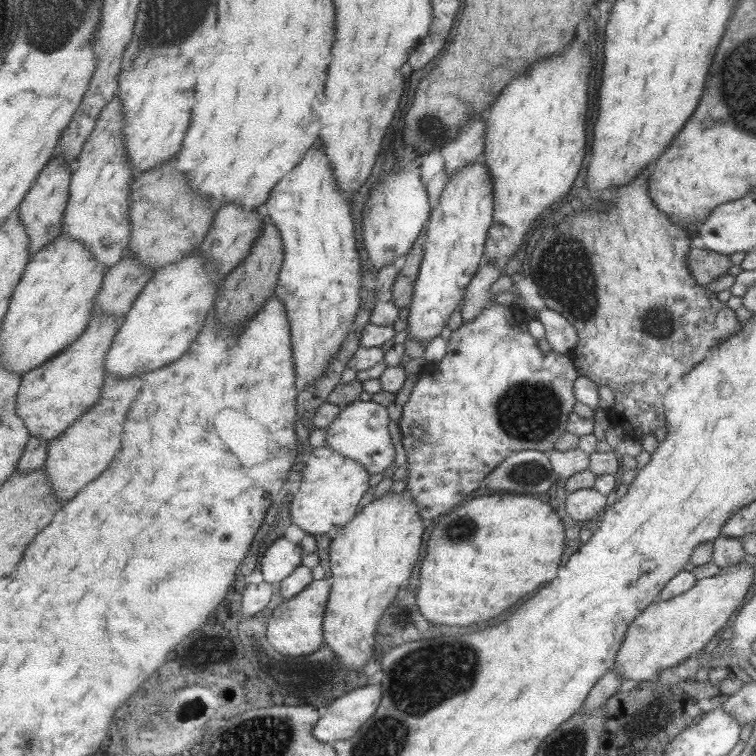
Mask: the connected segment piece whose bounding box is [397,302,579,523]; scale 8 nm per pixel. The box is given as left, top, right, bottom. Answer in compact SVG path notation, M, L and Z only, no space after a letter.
M489 302L489 305L481 311L481 314L473 321L463 323L457 330L451 332L449 341L446 342L446 354L433 366L431 374L421 374L419 381L413 389L410 401L403 407L402 416L397 421L401 432L401 442L406 452L408 463L408 479L406 492L408 492L419 505L420 513L425 522L429 523L432 518L449 512L453 506L459 506L467 494L479 488L479 482L489 474L497 464L501 464L511 452L519 450L537 450L547 453L553 449L554 442L566 431L568 414L572 412L576 398L573 396L573 382L578 378L577 369L573 366L572 359L565 355L559 355L551 350L541 352L537 342L529 335L527 323L529 318L524 314L523 308L519 306L504 306Z

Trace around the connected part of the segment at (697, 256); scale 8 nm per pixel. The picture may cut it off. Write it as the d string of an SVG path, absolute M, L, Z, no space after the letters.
M690 248L687 257L688 267L694 281L704 286L718 276L726 275L727 269L732 266L729 255L719 254L707 248Z

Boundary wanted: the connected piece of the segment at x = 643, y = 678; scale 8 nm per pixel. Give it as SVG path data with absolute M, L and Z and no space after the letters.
M742 561L731 566L720 568L720 571L707 578L696 579L692 588L679 593L677 596L657 601L647 605L629 623L621 644L613 657L612 668L622 676L621 688L638 686L642 682L651 682L652 678L662 670L668 670L683 662L689 655L696 653L701 655L701 650L713 636L719 634L723 625L731 616L731 612L737 610L739 602L749 589L753 576L752 562Z

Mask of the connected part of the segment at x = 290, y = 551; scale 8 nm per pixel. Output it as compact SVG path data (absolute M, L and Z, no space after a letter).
M278 538L268 547L261 559L260 570L265 581L279 584L301 566L301 557L306 552L301 550L299 543L287 538Z

